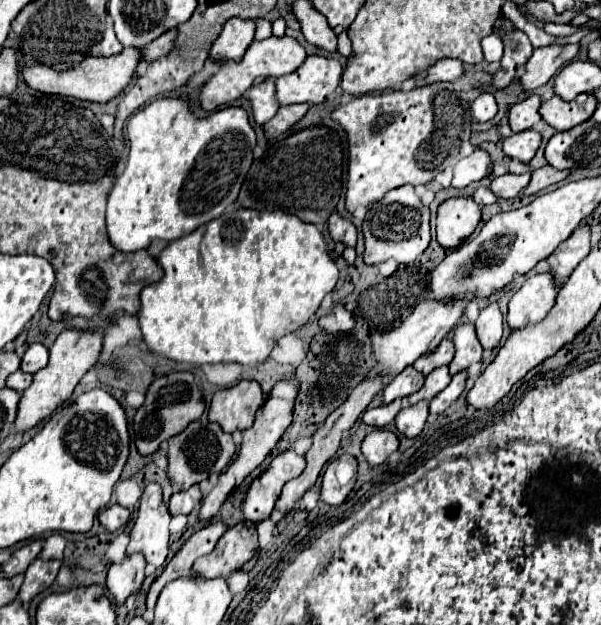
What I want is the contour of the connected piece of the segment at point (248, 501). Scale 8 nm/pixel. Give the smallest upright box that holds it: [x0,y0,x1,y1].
[242,449,306,523]

